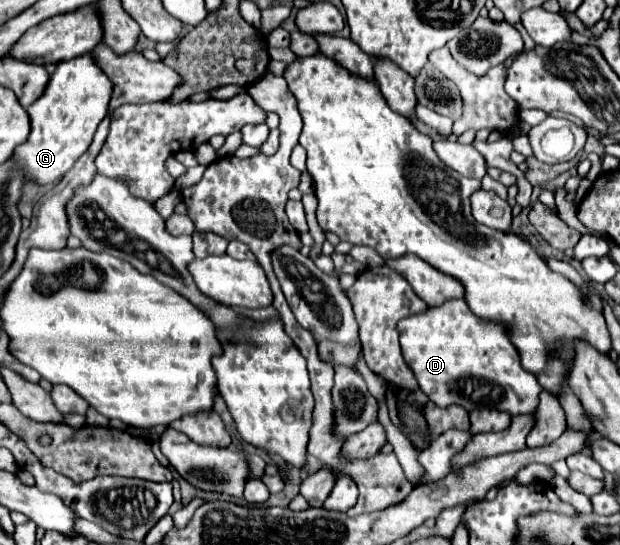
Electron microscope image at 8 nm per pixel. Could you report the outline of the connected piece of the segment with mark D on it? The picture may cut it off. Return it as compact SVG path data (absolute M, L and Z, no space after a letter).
M448 299L424 313L406 317L398 323L402 357L412 369L418 389L438 407L460 405L466 411L492 407L510 415L532 413L542 391L538 379L524 371L520 355L510 343L500 323L478 319L464 299Z

